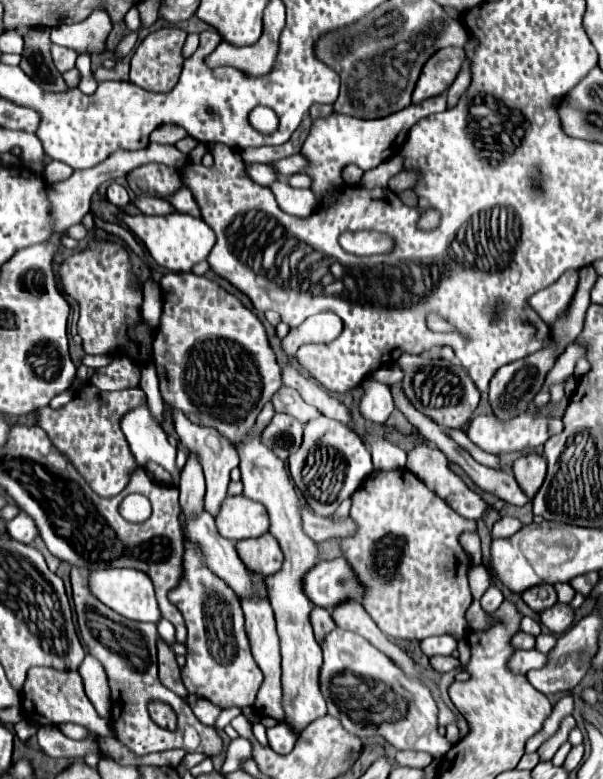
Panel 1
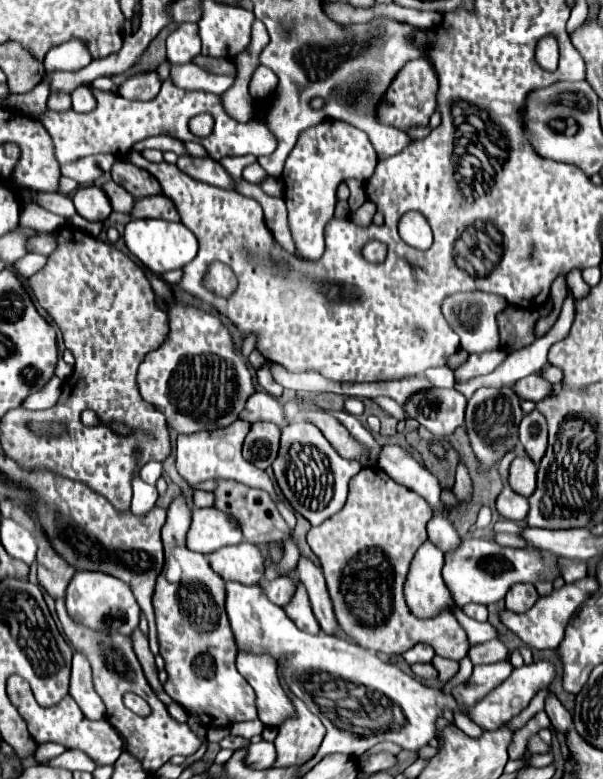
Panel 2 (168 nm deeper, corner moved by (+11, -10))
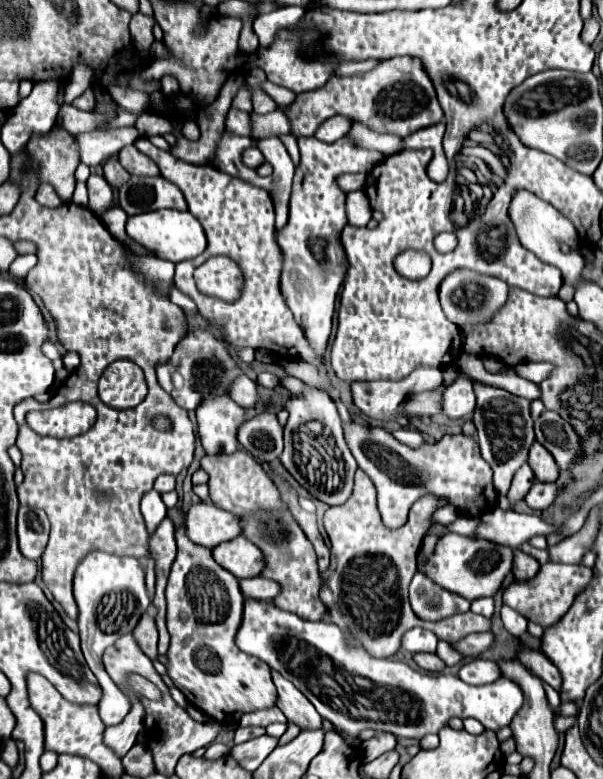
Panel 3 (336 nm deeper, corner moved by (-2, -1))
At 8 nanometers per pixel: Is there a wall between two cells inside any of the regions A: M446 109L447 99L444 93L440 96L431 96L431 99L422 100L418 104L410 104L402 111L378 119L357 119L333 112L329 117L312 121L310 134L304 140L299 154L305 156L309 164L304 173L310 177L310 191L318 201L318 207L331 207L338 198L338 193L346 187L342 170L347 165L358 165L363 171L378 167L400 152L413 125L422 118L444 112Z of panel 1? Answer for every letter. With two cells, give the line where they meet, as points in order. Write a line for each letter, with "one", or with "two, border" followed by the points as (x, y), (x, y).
A: one

